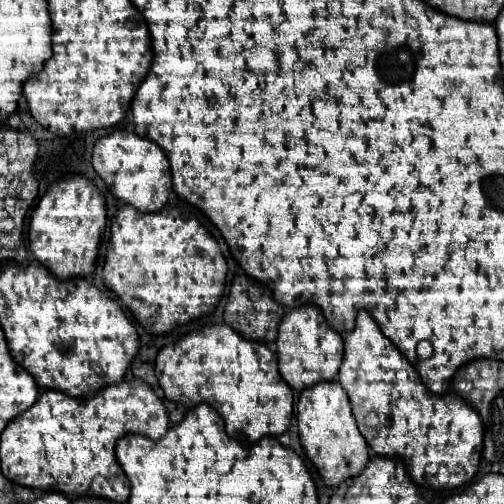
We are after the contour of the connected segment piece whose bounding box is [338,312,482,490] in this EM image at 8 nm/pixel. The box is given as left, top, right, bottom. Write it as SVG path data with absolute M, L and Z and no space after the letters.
M360 312L356 318L356 328L346 336L346 354L340 366L338 384L346 390L356 424L366 438L368 446L386 458L400 458L406 466L412 482L416 486L430 486L434 490L454 490L474 478L482 458L482 426L480 416L456 394L432 394L420 382L412 364L402 356L402 352L384 338L382 330L376 326L368 312Z

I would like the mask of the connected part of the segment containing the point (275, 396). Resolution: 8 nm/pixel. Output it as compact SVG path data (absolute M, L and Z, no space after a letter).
M212 324L196 334L184 336L176 346L164 346L156 356L154 372L168 400L182 404L188 410L198 404L208 404L224 418L228 436L242 446L252 446L264 436L280 436L290 428L292 390L278 372L276 354L262 342L248 342L240 338L230 326Z

